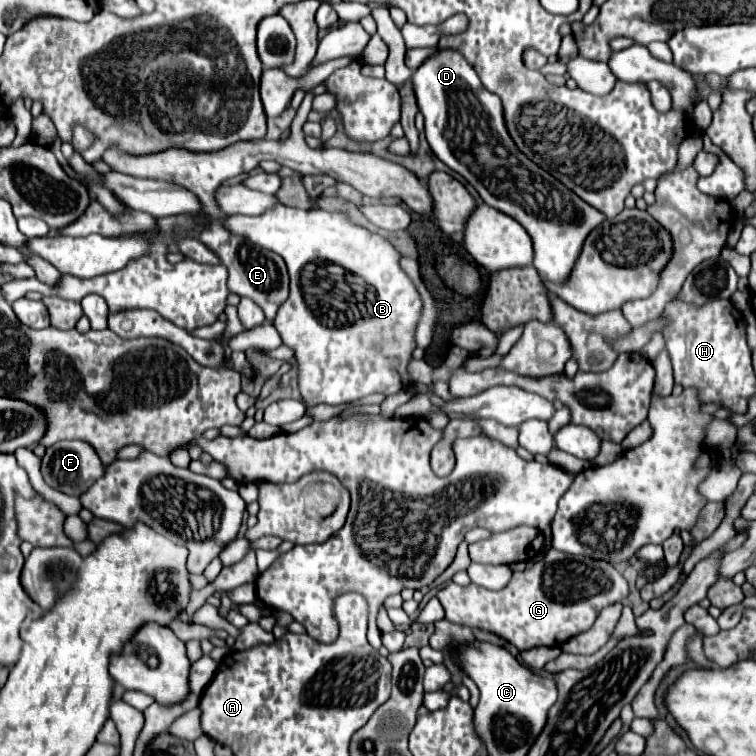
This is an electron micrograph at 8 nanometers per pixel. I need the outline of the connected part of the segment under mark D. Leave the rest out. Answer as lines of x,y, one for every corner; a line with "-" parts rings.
438,48
414,72
412,88
424,114
424,132
432,152
448,168
462,174
488,206
518,220
534,242
534,268
544,280
564,284
574,270
584,240
606,216
518,152
506,132
500,98
482,86
462,52

